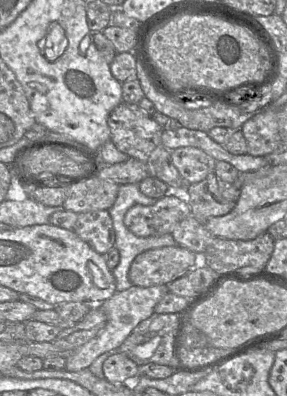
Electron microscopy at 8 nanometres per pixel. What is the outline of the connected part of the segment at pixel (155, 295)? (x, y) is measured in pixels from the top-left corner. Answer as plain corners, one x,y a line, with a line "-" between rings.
132,285
127,290
115,292
112,297
101,304
102,309
107,315
105,327
94,338
77,348
67,357
65,370
75,372
87,369
101,354
116,351
141,322
154,314
155,306
168,292
167,285
152,287

